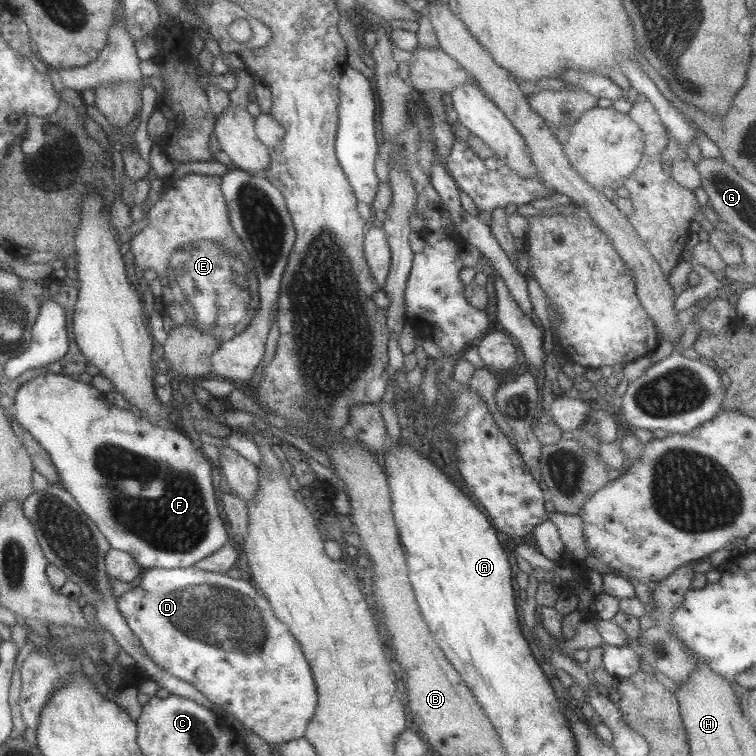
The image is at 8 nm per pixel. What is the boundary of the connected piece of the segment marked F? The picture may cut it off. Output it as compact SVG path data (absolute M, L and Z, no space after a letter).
M48 372L29 378L17 388L11 410L15 420L47 451L49 459L53 467L57 469L57 475L59 475L58 486L71 494L73 500L81 507L81 512L95 523L99 532L109 541L110 548L130 554L141 570L149 568L185 568L195 564L202 558L208 557L227 543L227 532L217 511L215 490L213 490L213 484L211 483L211 470L214 465L207 460L200 449L193 446L192 440L178 426L158 427L153 425L147 419L134 416L131 411L108 402L105 394L95 389L90 383L81 382L67 374Z

